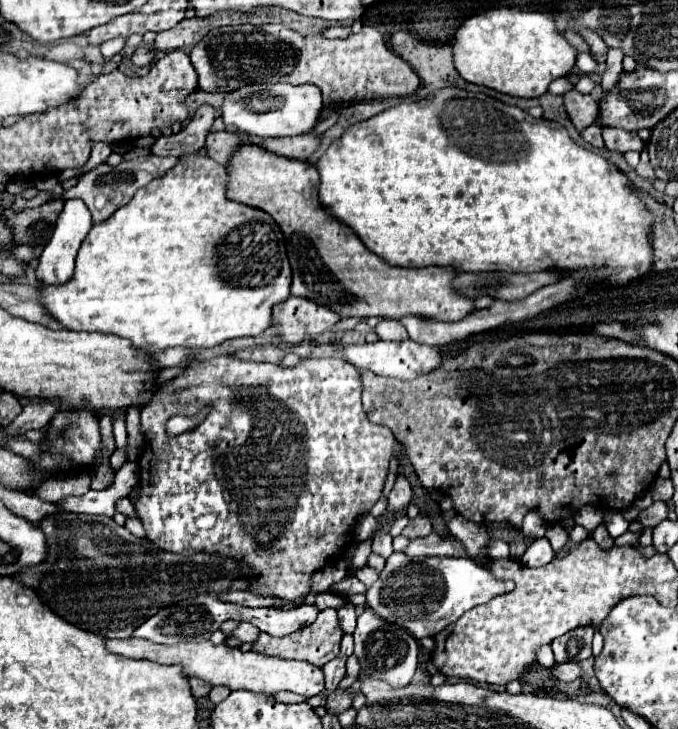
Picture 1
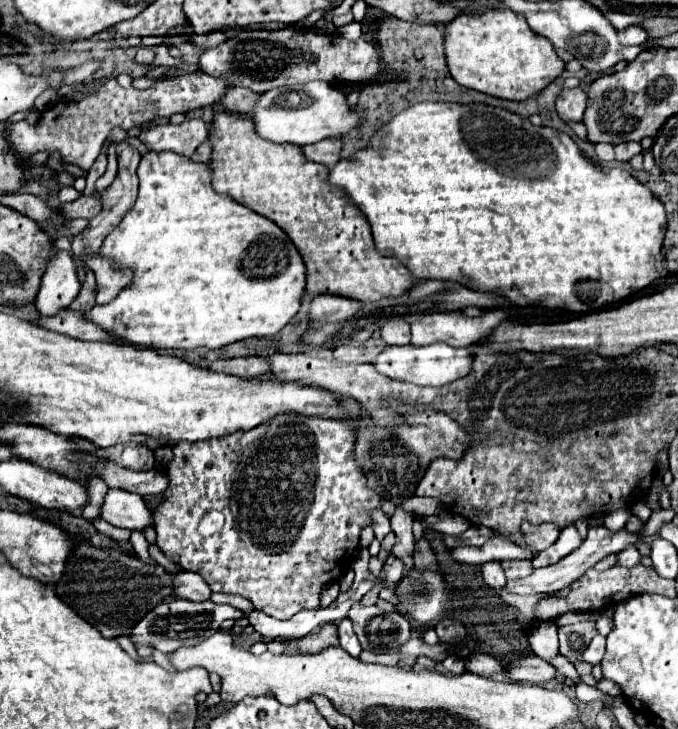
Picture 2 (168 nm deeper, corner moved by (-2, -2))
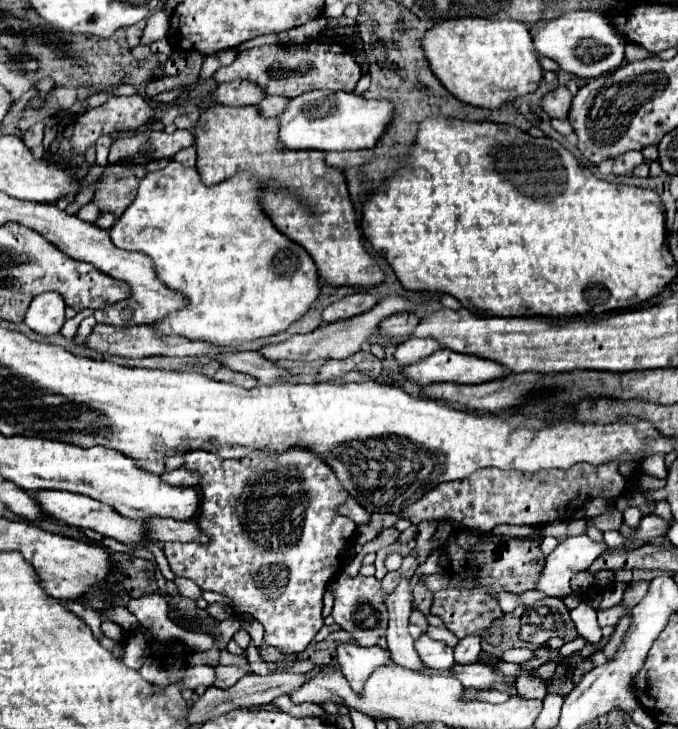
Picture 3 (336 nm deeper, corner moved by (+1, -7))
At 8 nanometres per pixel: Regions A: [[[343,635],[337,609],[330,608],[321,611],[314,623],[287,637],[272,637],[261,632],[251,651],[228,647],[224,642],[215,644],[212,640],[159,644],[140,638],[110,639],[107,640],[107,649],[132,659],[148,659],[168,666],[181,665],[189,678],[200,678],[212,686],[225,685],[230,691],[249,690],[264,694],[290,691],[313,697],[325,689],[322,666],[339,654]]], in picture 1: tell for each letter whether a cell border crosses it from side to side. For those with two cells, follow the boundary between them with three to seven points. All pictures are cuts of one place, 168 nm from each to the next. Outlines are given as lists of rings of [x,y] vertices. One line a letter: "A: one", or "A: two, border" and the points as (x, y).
A: two, border (251, 650), (279, 658), (308, 660), (321, 666)

